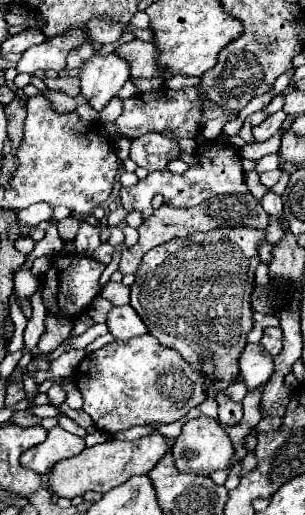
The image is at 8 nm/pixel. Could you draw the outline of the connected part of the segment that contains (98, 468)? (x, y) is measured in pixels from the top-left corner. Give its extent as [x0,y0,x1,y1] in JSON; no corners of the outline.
[48,433,168,499]

